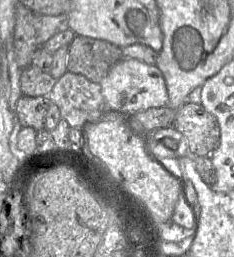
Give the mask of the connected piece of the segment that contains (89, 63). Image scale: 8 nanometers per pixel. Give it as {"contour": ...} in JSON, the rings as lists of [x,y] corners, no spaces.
{"contour":[[[76,35],[69,45],[67,70],[100,84],[110,69],[122,59],[122,48],[117,45]]]}

